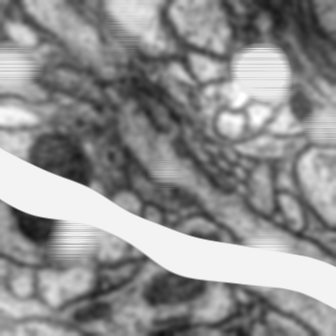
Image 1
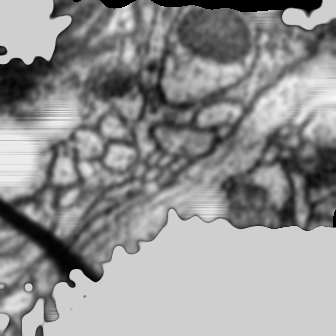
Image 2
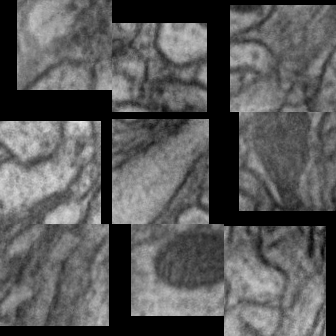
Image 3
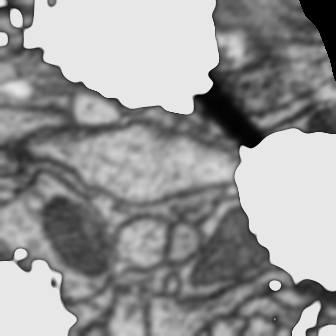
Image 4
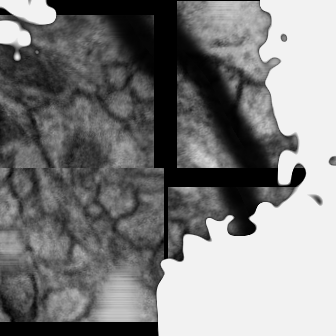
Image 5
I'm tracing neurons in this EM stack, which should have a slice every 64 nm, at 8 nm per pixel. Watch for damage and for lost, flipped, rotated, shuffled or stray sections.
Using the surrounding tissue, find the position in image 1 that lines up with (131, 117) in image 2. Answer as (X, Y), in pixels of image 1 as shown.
(276, 126)

